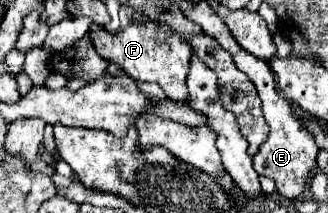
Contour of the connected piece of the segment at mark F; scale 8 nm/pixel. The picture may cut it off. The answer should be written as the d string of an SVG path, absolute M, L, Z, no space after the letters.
M93 24L91 26L91 42L99 56L107 62L115 62L127 76L139 80L139 82L155 82L163 88L167 98L175 100L187 100L187 74L191 66L191 46L185 42L179 42L179 38L169 38L165 46L155 44L155 30L151 26L127 26L117 32L107 32L103 26Z

